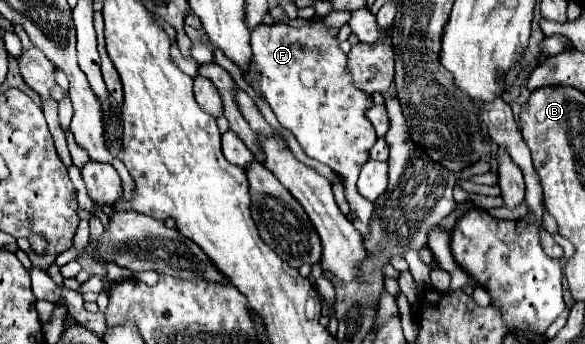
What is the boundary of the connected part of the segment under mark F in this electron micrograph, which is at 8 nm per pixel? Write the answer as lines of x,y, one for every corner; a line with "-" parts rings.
314,16
312,24
300,28
282,22
270,26
258,24
256,32
252,32
254,70
260,70
260,90
278,122
296,136
306,156
328,164
342,178
352,224
360,234
368,234
374,204
358,194
356,180
362,164
370,158
370,148
378,140
366,118
374,102
372,96
352,88
346,70
346,54
340,50
336,34
338,28
328,28
322,16

